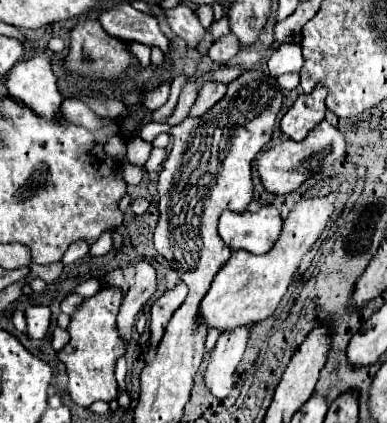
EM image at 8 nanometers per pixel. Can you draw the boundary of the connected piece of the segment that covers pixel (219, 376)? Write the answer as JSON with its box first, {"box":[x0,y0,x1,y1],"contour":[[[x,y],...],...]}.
{"box":[205,329,249,399],"contour":[[[249,329],[227,331],[221,335],[211,351],[211,359],[205,371],[205,385],[217,399],[229,397],[235,385],[237,365],[245,353]]]}

